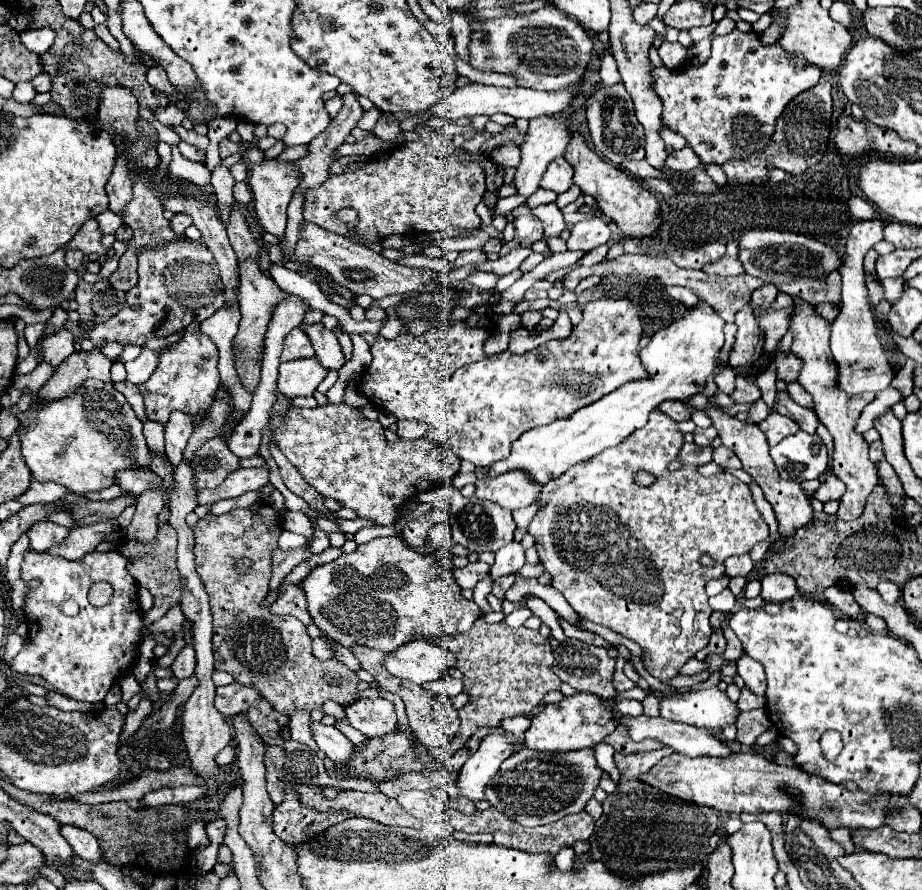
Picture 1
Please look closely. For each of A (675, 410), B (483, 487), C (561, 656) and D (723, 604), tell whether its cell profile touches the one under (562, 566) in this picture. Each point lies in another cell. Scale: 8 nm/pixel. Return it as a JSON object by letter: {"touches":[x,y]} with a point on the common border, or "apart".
{"A":{"touches":[667,415]},"B":{"touches":[539,492]},"C":"apart","D":{"touches":[710,604]}}

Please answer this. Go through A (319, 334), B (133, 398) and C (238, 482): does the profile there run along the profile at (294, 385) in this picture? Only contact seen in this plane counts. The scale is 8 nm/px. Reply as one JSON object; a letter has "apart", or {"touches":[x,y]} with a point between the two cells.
{"A":{"touches":[321,363]},"B":"apart","C":"apart"}

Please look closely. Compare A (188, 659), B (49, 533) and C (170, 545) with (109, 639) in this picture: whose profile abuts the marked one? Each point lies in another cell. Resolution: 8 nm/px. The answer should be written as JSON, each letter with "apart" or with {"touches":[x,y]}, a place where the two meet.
{"A":"apart","B":{"touches":[36,550]},"C":{"touches":[130,565]}}

